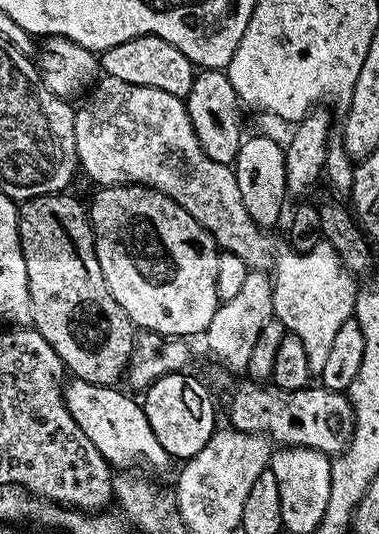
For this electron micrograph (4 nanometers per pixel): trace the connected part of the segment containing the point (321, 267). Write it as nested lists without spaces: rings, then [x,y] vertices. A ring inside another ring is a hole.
[[[322,240],[315,248],[298,252],[292,248],[286,249],[286,254],[281,254],[273,262],[271,277],[273,280],[273,313],[282,322],[288,333],[299,336],[303,340],[303,349],[307,352],[309,373],[319,376],[323,372],[325,363],[331,353],[331,343],[339,332],[340,326],[349,318],[354,317],[357,309],[357,295],[359,286],[356,286],[354,275],[339,260],[339,252],[331,243]]]

